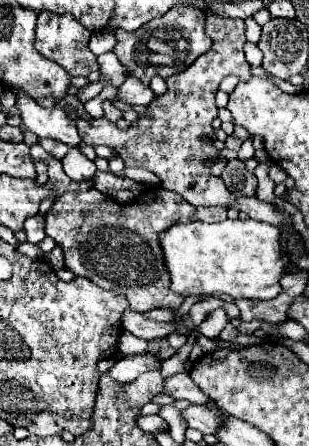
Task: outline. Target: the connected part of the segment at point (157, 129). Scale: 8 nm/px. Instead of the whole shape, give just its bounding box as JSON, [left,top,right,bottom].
[63,16,285,227]

